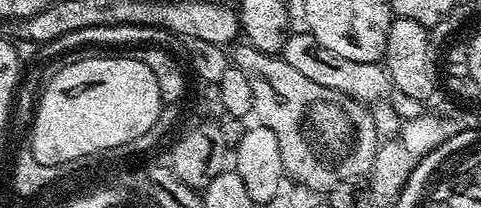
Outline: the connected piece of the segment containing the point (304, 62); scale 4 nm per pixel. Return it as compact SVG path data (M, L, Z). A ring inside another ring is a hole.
M306 30L291 33L280 56L314 84L325 85L326 88L340 91L365 104L383 101L388 96L388 90L390 92L392 88L387 71L379 63L349 60L338 56L337 53L330 52L328 48L323 48L322 44L319 44L318 40L315 40L314 36Z

